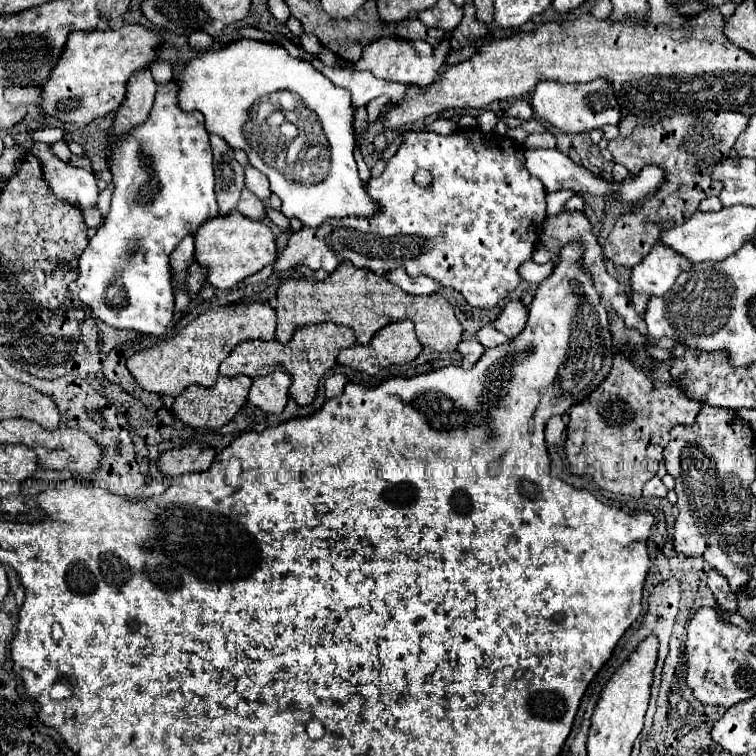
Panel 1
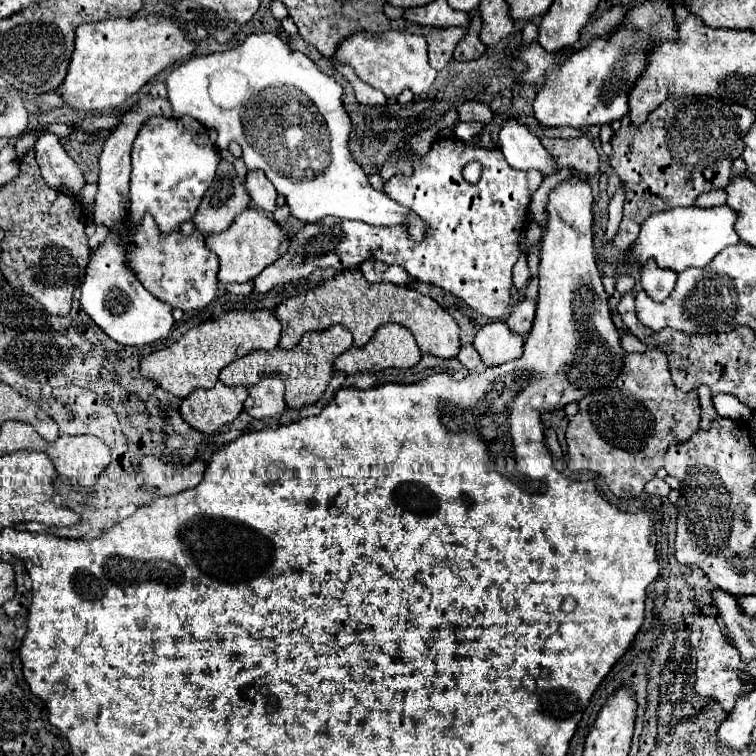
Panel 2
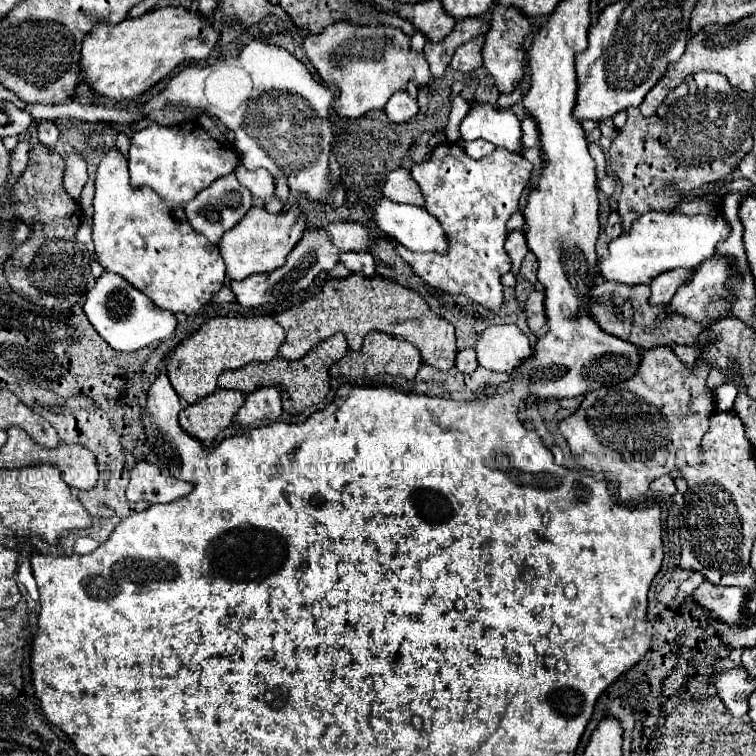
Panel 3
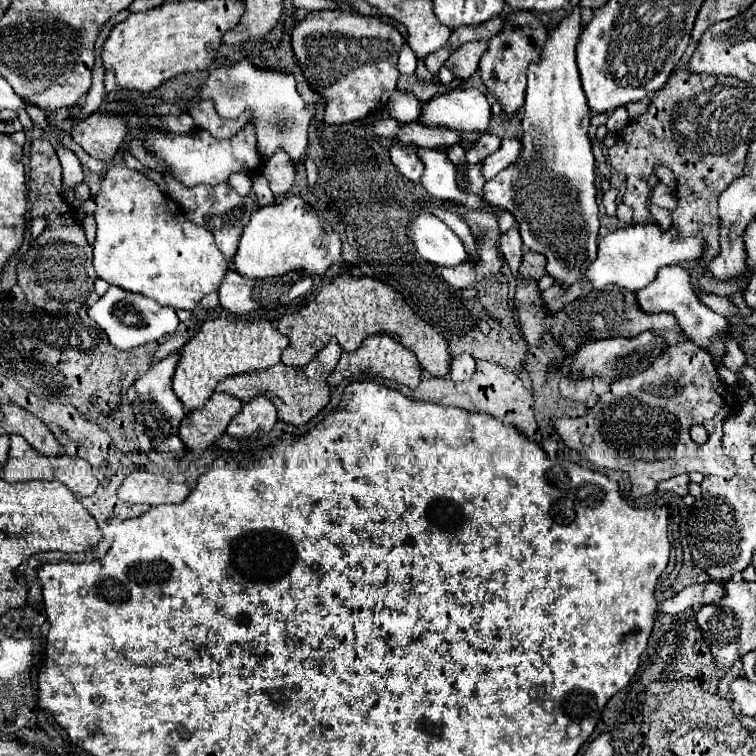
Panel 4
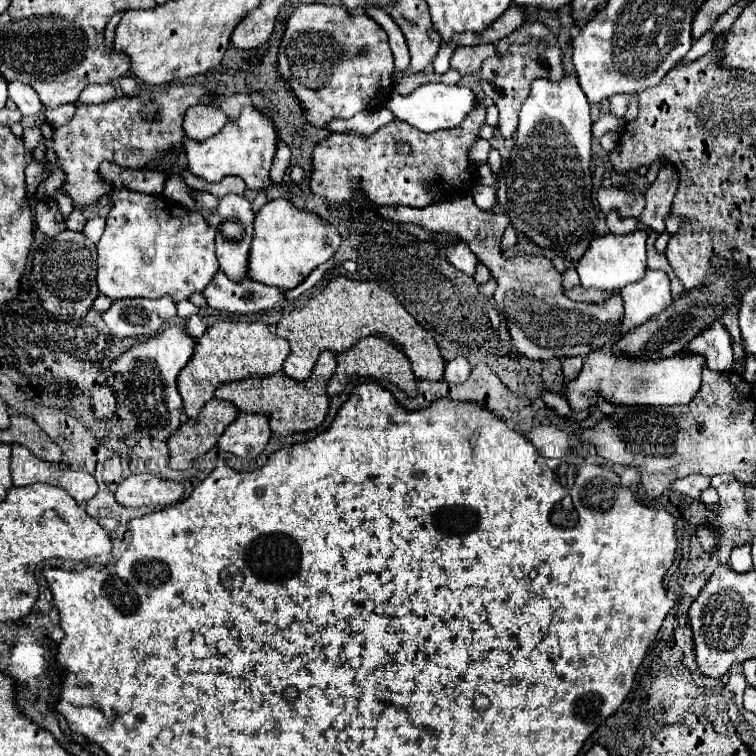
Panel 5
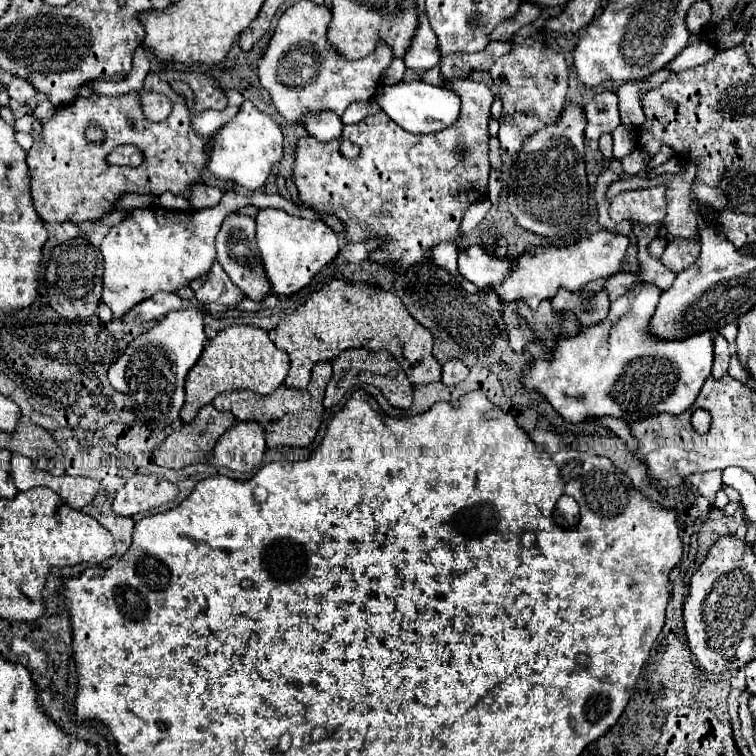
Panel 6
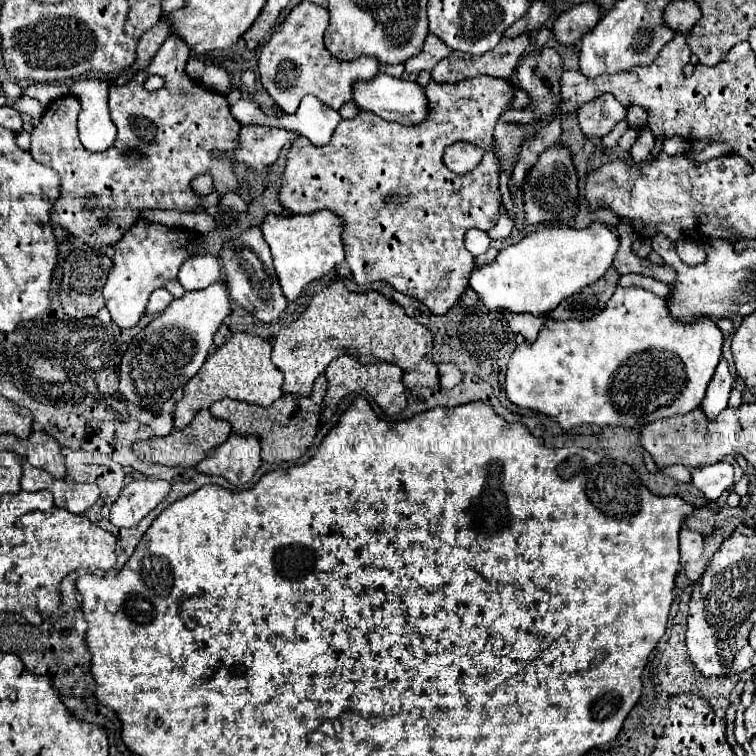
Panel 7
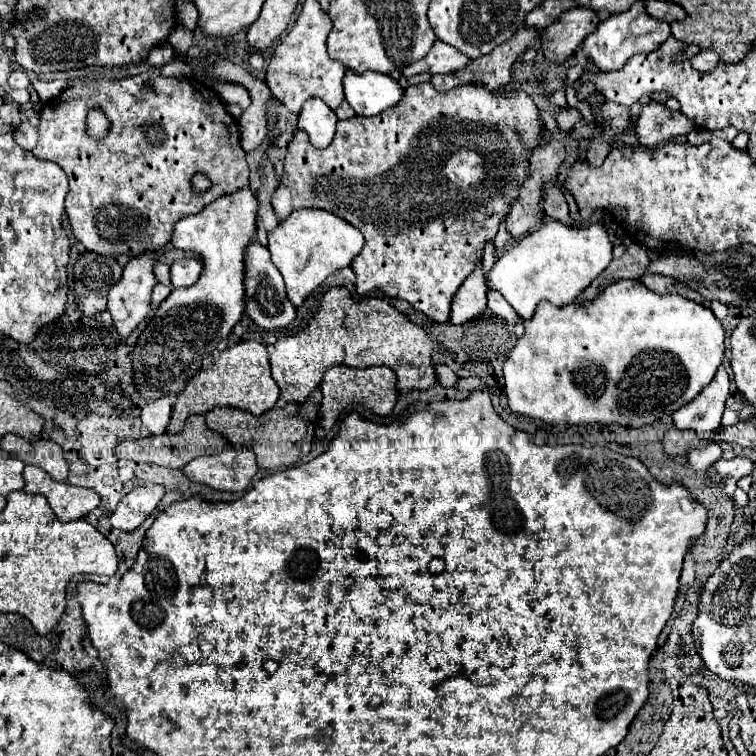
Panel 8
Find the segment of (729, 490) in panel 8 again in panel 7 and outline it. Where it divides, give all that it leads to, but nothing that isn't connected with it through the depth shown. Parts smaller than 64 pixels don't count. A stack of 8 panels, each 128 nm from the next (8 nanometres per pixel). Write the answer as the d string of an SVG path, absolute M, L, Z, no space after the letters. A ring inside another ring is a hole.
M728 462L704 466L692 472L692 482L706 494L708 500L718 500L726 490L734 486L734 466Z

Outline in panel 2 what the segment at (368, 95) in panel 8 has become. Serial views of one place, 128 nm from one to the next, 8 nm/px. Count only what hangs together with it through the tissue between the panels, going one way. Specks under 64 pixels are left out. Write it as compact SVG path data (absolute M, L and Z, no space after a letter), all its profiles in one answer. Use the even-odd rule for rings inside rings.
M514 116L502 122L498 130L498 150L506 156L508 164L518 170L540 170L542 176L554 174L554 160L544 150L540 140L520 124ZM460 122L460 124L456 126L456 132L454 132L454 134L456 134L460 140L464 140L464 142L470 142L474 136L478 136L478 134L480 134L480 130L482 130L484 126L486 126L484 122Z

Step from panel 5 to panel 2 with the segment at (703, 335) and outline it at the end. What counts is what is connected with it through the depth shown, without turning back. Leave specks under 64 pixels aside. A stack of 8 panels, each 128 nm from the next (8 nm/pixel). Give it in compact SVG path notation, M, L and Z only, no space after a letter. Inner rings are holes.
M648 260L648 264L640 270L640 274L642 274L642 288L648 292L652 300L664 302L672 294L676 282L674 270L662 270L652 260Z

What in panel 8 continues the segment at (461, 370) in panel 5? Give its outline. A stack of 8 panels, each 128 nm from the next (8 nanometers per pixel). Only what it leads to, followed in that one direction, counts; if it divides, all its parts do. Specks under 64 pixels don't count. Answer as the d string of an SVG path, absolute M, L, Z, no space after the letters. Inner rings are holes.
M436 366L436 376L442 386L454 386L458 380L458 376L448 366Z

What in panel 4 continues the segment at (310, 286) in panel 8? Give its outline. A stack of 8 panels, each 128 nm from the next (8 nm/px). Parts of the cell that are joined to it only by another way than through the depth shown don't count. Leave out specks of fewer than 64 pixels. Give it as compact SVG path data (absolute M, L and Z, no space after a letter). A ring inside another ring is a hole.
M288 194L282 200L278 200L278 204L268 204L252 212L250 222L244 226L234 266L238 274L246 278L270 278L270 276L284 276L290 272L296 272L300 276L314 276L314 274L324 274L338 260L342 262L338 232L330 228L330 224L326 224L308 202L304 202L300 196Z

